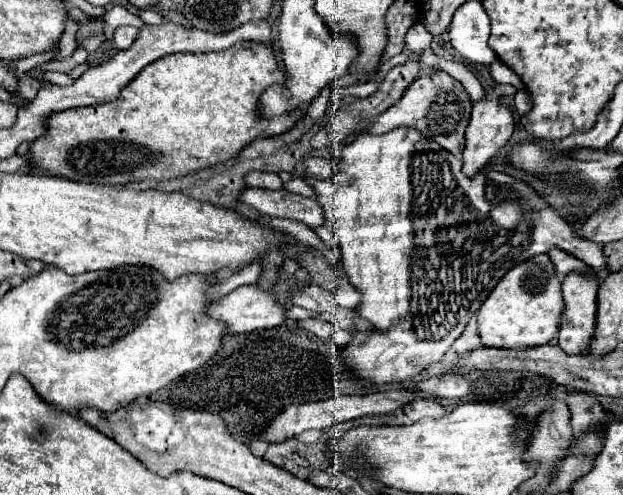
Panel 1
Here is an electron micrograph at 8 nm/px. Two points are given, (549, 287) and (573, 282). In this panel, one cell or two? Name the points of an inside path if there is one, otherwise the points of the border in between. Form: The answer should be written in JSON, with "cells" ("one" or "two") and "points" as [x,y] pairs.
{"cells":"two","points":[[557,336],[559,334],[560,319],[564,306],[564,300],[562,299],[561,280]]}

